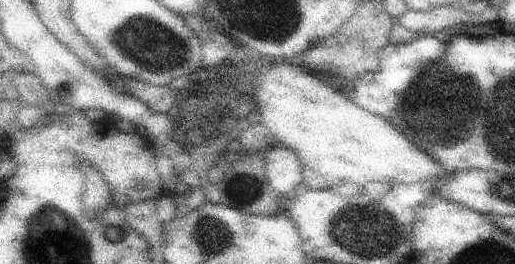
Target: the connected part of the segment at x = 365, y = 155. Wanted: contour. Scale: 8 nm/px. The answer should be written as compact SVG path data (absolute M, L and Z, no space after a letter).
M280 60L269 64L268 67L262 67L262 63L256 61L256 67L257 84L253 98L261 113L261 122L284 146L296 153L303 167L304 183L310 189L328 189L338 181L350 181L358 185L366 185L370 181L388 181L391 185L415 184L420 181L434 185L442 176L452 173L447 172L438 160L418 149L385 117L368 113L361 105L352 101L346 91L330 85L309 69Z

